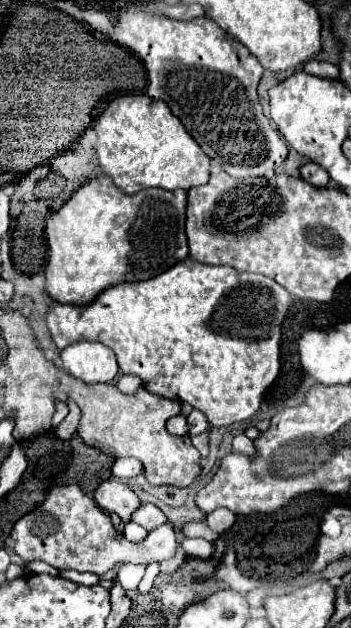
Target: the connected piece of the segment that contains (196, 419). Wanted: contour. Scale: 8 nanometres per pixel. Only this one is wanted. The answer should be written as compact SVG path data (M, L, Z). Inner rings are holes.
M192 411L190 415L188 415L188 433L190 435L198 435L198 433L204 433L206 429L208 429L208 421L206 421L206 417L200 413L200 411Z

